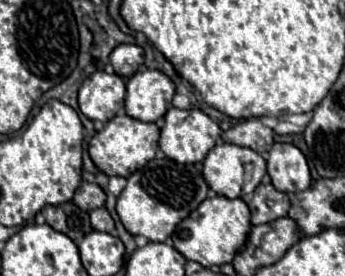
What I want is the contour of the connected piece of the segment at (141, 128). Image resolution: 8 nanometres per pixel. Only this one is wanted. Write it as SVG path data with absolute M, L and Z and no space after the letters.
M116 115L110 119L102 131L98 131L88 147L88 153L94 161L94 165L104 171L106 175L120 175L120 177L130 177L136 169L146 165L148 161L154 159L158 151L158 139L160 139L160 129L156 123L144 123L128 115Z

